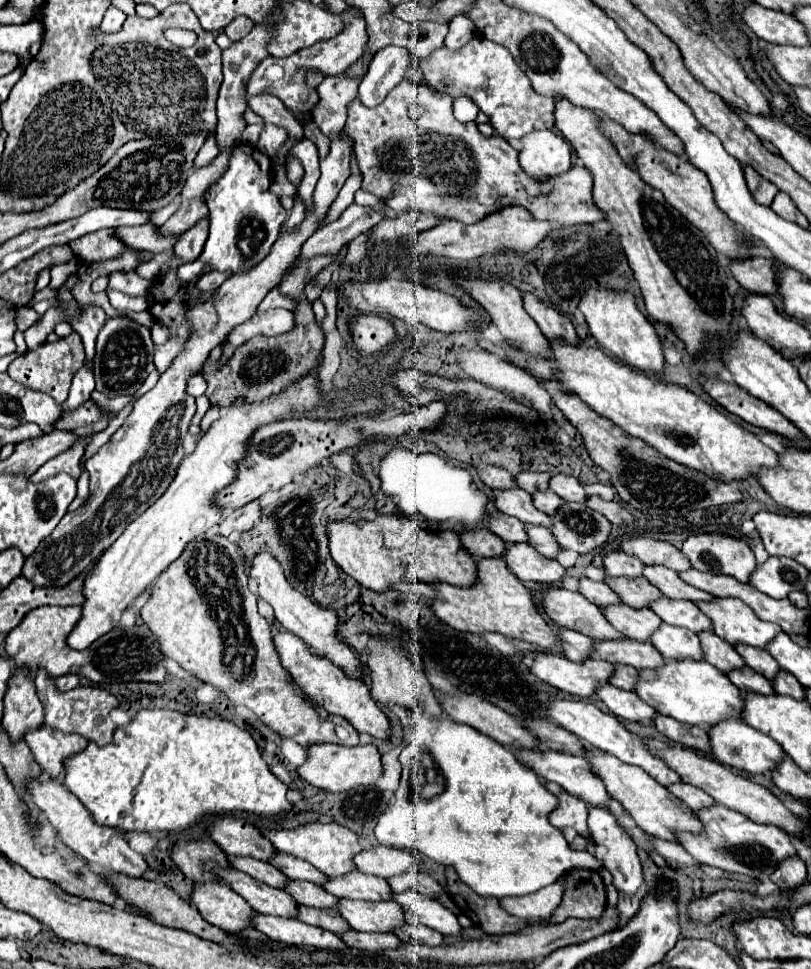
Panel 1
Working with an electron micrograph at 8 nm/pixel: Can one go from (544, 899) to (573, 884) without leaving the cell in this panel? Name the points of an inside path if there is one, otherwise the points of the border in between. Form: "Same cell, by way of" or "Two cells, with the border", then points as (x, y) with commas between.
Two cells, with the border (546, 922), (550, 918), (550, 915), (552, 915), (552, 913), (560, 906), (560, 903), (562, 902), (563, 887), (557, 882)

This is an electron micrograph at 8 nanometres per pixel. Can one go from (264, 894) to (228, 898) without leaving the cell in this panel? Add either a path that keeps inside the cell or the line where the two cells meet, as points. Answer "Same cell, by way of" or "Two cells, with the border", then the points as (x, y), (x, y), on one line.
Two cells, with the border (224, 884), (229, 885), (238, 895), (244, 897), (257, 913)

